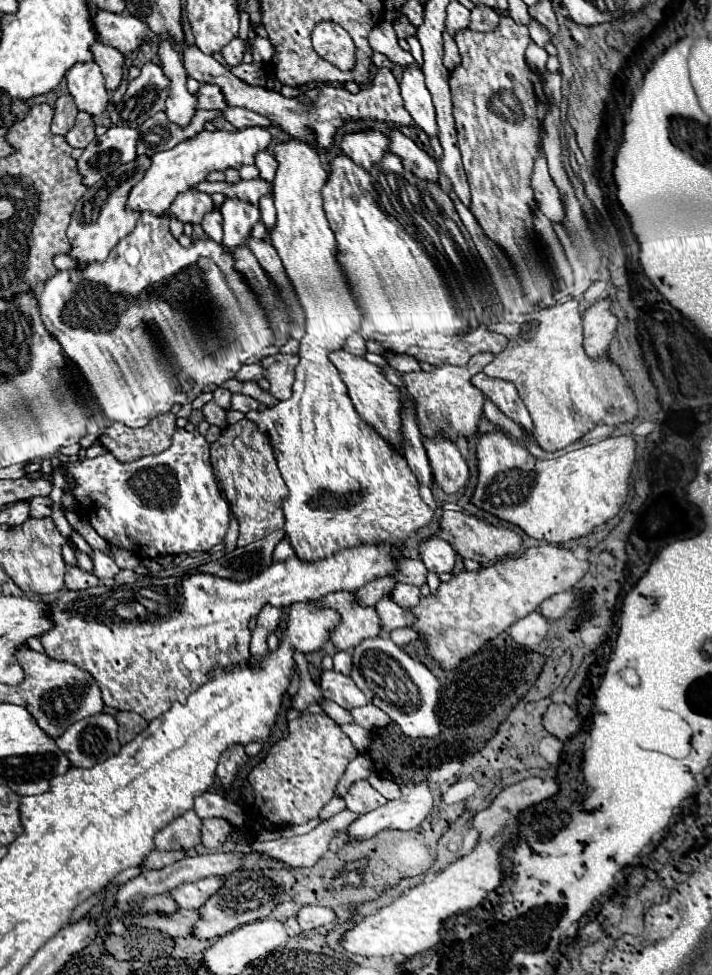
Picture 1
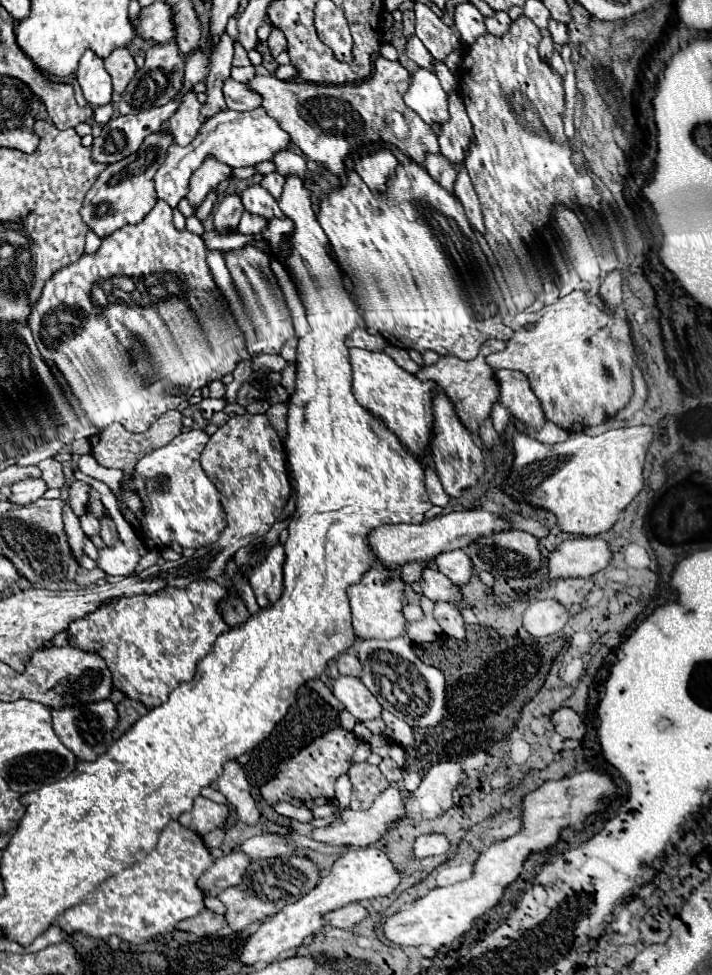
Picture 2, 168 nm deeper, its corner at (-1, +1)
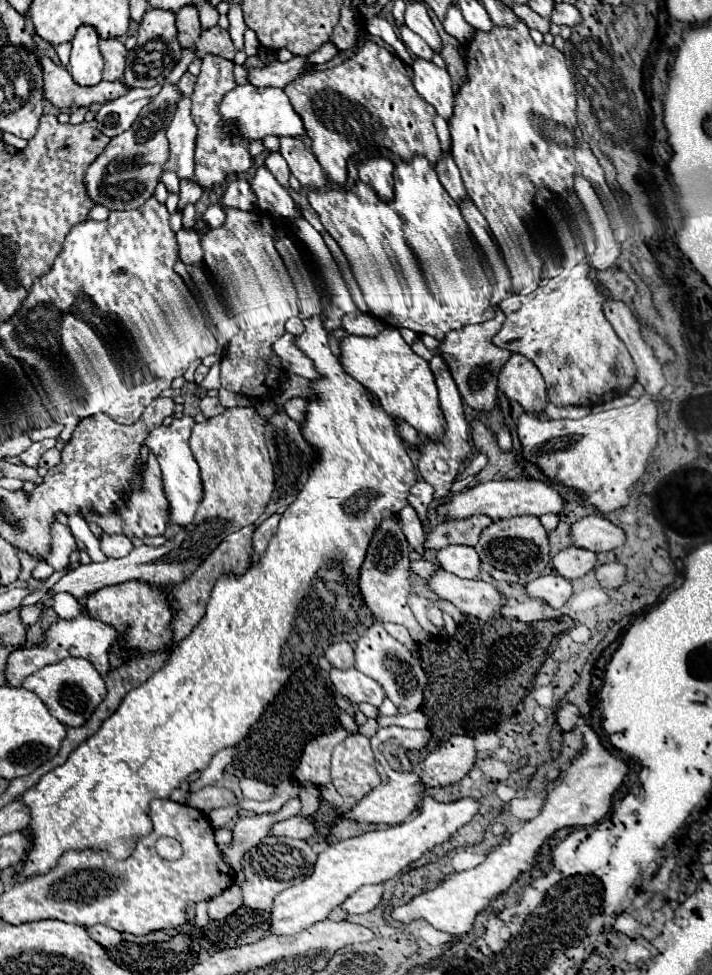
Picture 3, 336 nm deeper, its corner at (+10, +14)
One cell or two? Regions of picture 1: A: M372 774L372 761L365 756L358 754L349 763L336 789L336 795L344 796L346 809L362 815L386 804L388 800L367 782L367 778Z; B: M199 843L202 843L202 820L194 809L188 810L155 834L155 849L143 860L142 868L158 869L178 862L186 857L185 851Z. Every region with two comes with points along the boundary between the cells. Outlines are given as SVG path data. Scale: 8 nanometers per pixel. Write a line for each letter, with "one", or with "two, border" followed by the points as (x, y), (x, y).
A: two, border (366, 780), (359, 779), (355, 781), (346, 790), (344, 795)
B: two, border (154, 849), (160, 851), (180, 849), (184, 851)

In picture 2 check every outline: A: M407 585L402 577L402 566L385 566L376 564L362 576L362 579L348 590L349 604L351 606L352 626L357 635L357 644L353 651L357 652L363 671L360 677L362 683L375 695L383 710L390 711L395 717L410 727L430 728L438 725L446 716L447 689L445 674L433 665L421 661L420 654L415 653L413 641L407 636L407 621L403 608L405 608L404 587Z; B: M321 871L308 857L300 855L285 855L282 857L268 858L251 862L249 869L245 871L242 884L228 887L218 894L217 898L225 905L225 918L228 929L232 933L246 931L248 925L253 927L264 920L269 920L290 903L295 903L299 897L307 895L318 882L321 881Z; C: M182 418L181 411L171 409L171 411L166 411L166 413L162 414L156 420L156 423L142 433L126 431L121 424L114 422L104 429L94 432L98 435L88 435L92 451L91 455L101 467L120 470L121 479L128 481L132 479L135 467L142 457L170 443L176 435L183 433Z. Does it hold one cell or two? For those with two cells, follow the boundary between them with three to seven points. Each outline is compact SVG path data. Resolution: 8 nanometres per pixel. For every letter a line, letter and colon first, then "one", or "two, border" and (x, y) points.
A: two, border (406, 634), (404, 633), (390, 639), (370, 637), (357, 640)
B: one
C: one

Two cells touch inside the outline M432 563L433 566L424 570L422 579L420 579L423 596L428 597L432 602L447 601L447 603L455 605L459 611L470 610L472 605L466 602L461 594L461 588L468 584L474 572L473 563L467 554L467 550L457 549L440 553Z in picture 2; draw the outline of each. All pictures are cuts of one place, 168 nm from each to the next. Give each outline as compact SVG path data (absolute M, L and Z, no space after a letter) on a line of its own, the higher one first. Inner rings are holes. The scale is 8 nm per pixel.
M457 549L455 551L440 553L432 561L437 571L450 578L456 586L467 585L474 572L473 563L467 550Z
M433 566L424 570L420 586L423 596L428 597L432 602L447 601L455 605L459 611L472 608L472 605L462 597L460 586L454 585L450 578Z

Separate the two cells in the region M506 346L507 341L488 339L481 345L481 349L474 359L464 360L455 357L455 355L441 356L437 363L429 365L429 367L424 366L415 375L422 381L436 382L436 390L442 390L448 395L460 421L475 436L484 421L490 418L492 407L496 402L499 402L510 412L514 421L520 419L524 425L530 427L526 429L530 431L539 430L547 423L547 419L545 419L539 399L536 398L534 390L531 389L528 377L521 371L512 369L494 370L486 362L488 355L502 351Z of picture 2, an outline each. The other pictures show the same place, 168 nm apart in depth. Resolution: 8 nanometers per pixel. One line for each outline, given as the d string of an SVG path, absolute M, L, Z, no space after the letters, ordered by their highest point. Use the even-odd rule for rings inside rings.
M488 339L481 345L481 349L474 359L464 360L455 357L455 355L441 356L437 363L429 365L429 367L424 366L415 375L422 381L431 380L436 382L436 390L442 390L448 395L460 421L476 436L480 426L486 419L490 418L492 407L496 402L499 402L500 397L500 388L498 379L495 377L495 370L488 365L486 357L504 350L506 346L507 341Z
M512 369L495 370L495 377L500 388L499 403L510 412L512 419L520 419L530 431L541 429L547 419L528 377Z

